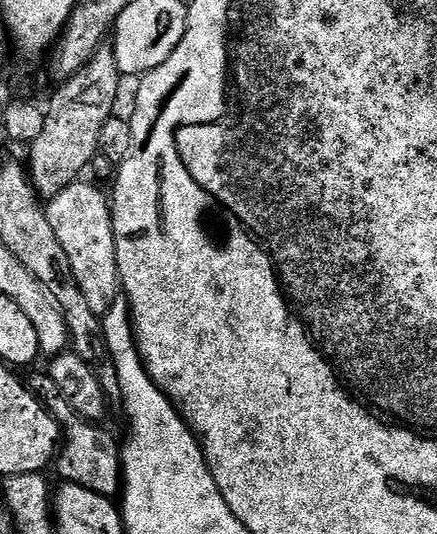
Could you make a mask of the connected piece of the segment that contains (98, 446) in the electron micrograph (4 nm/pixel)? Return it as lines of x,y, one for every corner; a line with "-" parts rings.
50,374
26,376
27,388
39,398
43,408
57,421
61,436
61,446
53,460
53,468
64,483
81,485
81,489
89,489
89,493
101,493
108,497
120,494
123,486
123,457
121,443
118,443
105,428
94,422
83,419
61,397
57,385
53,385

